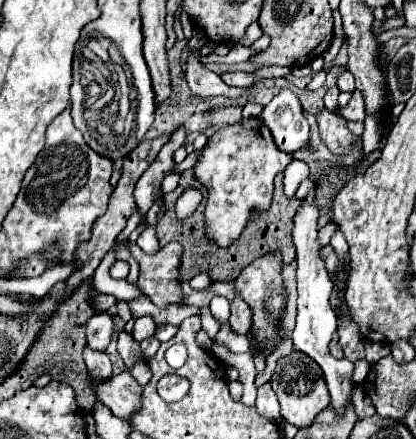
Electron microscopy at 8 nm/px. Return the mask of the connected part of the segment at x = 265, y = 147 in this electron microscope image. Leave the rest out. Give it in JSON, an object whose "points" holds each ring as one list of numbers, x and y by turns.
{"points":[[243,119,215,131,193,165,195,179,207,189,205,235,217,247,229,247,245,225,253,209,269,209,273,197,273,177,291,163,291,155,277,149,271,131,261,119]]}

